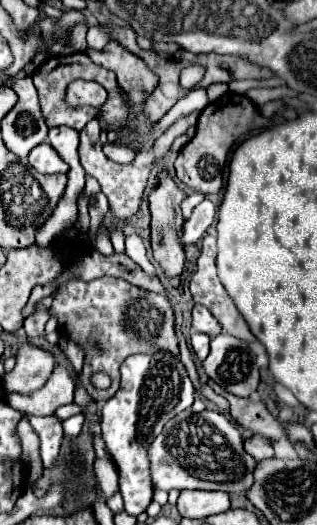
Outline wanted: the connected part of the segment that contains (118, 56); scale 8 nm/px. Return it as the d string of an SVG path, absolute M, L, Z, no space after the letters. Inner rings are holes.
M109 41L101 51L89 51L89 57L93 63L111 69L117 75L117 83L129 103L143 103L157 85L157 77L145 63L115 41Z

